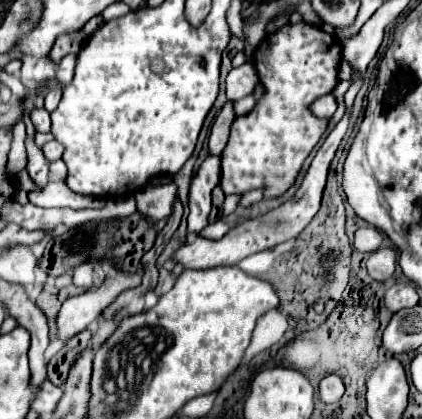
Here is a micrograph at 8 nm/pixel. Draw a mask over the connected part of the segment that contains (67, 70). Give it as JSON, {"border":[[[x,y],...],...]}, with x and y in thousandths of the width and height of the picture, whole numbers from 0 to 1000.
{"border":[[[154,131],[135,160],[135,193],[149,208],[164,203],[173,189],[173,150],[178,150],[178,131]]]}

